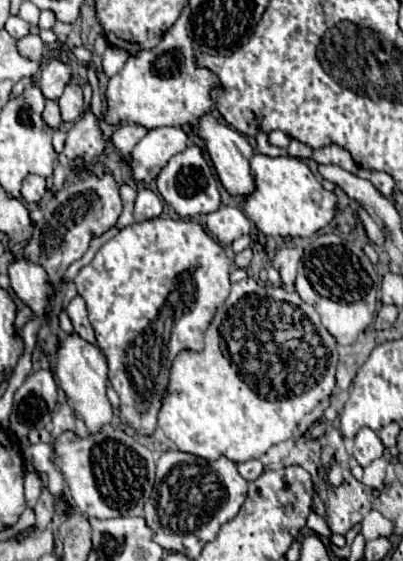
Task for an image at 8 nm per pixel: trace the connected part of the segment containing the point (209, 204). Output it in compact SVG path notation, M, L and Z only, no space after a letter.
M199 145L187 147L183 153L169 159L169 163L157 175L157 187L163 199L181 215L181 217L195 217L203 213L213 213L221 205L217 181L209 169L209 163Z

